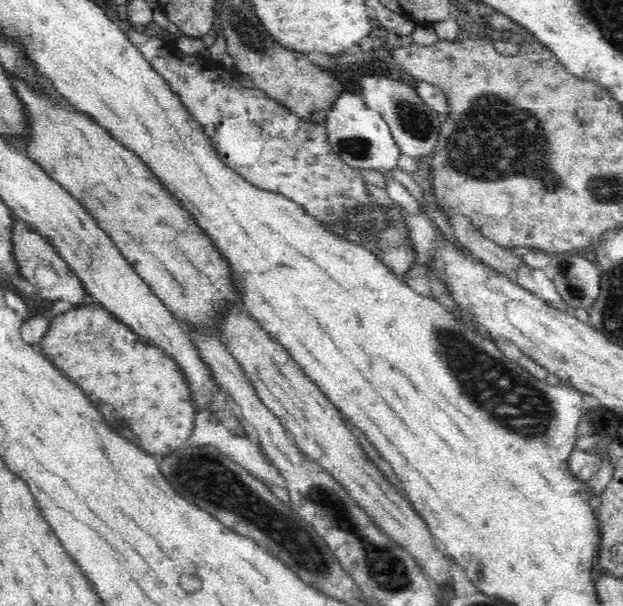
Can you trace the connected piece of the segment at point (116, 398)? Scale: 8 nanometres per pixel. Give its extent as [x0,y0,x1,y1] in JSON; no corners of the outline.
[38,302,197,456]

